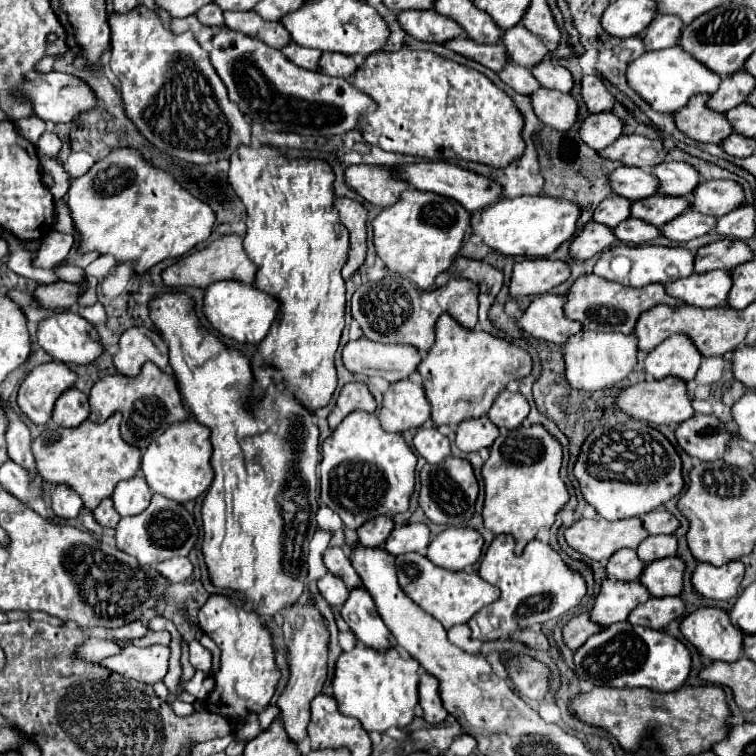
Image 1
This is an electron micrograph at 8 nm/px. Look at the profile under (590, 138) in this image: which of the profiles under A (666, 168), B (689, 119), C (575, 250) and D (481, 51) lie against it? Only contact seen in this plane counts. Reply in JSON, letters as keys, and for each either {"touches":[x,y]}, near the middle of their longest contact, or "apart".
{"A":"apart","B":"apart","C":"apart","D":"apart"}

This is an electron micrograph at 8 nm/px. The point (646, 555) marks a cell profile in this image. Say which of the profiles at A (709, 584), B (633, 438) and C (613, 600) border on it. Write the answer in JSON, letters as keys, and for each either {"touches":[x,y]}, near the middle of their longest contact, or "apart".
{"A":"apart","B":"apart","C":"apart"}

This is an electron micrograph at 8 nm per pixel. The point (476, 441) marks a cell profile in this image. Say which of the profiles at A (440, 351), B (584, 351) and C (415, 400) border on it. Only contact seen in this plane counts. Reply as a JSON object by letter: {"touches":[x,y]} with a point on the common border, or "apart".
{"A":{"touches":[473,418]},"B":"apart","C":"apart"}

